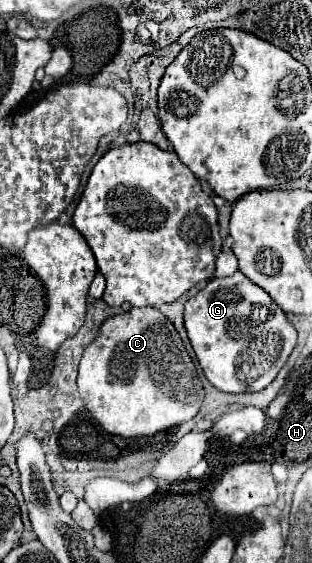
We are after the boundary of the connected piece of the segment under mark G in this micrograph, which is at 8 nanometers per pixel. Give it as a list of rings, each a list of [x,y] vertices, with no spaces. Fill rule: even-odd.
[[[236,272],[228,278],[212,278],[206,284],[206,288],[202,288],[196,296],[192,296],[186,302],[184,326],[188,330],[190,344],[204,370],[204,376],[218,390],[222,390],[222,392],[258,392],[258,390],[264,390],[276,378],[276,374],[260,374],[260,332],[258,332],[258,328],[264,328],[266,320],[258,318],[258,314],[260,314],[260,308],[266,308],[266,300],[268,300],[268,292],[264,292],[260,286],[250,282],[242,272]],[[238,344],[246,344],[246,346],[242,350],[238,350]]]

